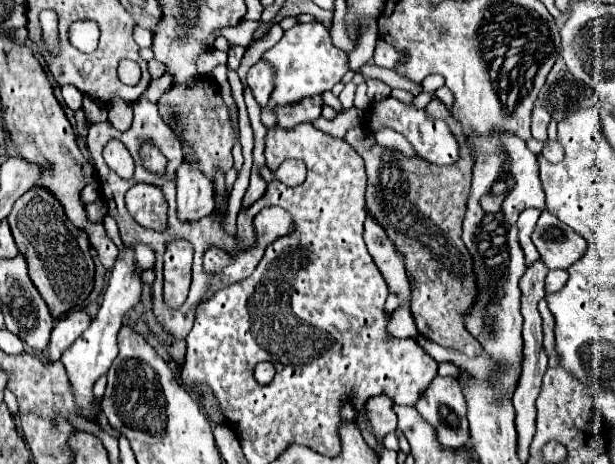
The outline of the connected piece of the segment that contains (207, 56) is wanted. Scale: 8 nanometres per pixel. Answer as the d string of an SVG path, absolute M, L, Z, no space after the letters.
M217 49L202 53L197 60L197 71L200 75L211 73L216 66L226 65L227 59L227 53Z

